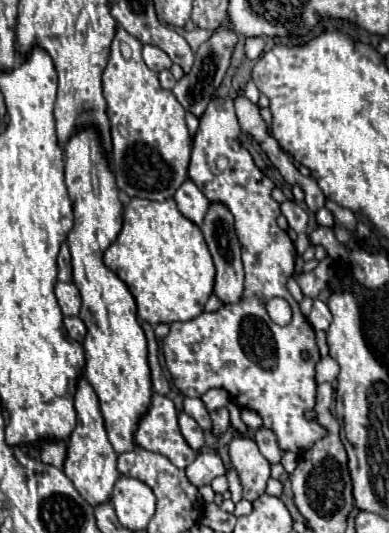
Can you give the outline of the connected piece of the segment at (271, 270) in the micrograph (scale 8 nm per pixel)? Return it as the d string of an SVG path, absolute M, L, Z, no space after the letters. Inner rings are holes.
M230 98L212 100L210 108L206 110L206 116L202 116L200 128L194 136L188 176L198 184L198 188L204 192L204 196L208 200L222 200L236 218L236 234L242 244L242 262L244 262L244 272L246 272L244 294L238 304L224 304L220 310L202 312L198 318L188 320L188 322L172 322L170 334L162 342L162 352L166 358L166 368L172 376L172 382L184 396L200 398L210 388L222 388L228 392L228 396L232 398L232 402L238 408L248 408L248 410L254 410L256 414L260 414L264 428L268 428L276 434L276 440L278 440L278 446L282 452L290 450L294 454L302 454L304 450L310 450L316 440L320 440L328 434L326 428L322 428L316 422L308 422L304 418L304 412L308 408L314 408L314 404L316 404L314 370L320 360L320 352L318 352L314 330L312 330L308 318L300 312L298 302L286 290L286 280L294 274L296 250L294 250L290 236L276 224L276 218L280 216L280 212L278 212L278 202L272 200L272 196L270 196L274 184L254 164L252 156L240 144L238 136L240 136L240 124L238 124L238 118L234 112L234 102ZM276 296L288 300L292 306L294 316L288 326L274 324L266 312L266 302ZM302 350L308 350L312 354L312 358L302 360L302 356L300 356Z

